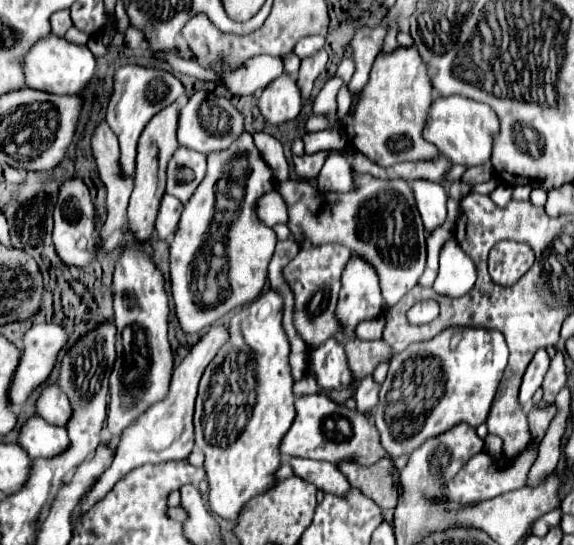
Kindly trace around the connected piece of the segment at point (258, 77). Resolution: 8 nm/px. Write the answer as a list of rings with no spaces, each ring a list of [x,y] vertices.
[[[257,55],[235,71],[225,71],[225,75],[223,71],[219,73],[229,91],[237,95],[253,95],[257,89],[271,85],[279,75],[283,75],[283,61],[271,55]]]

